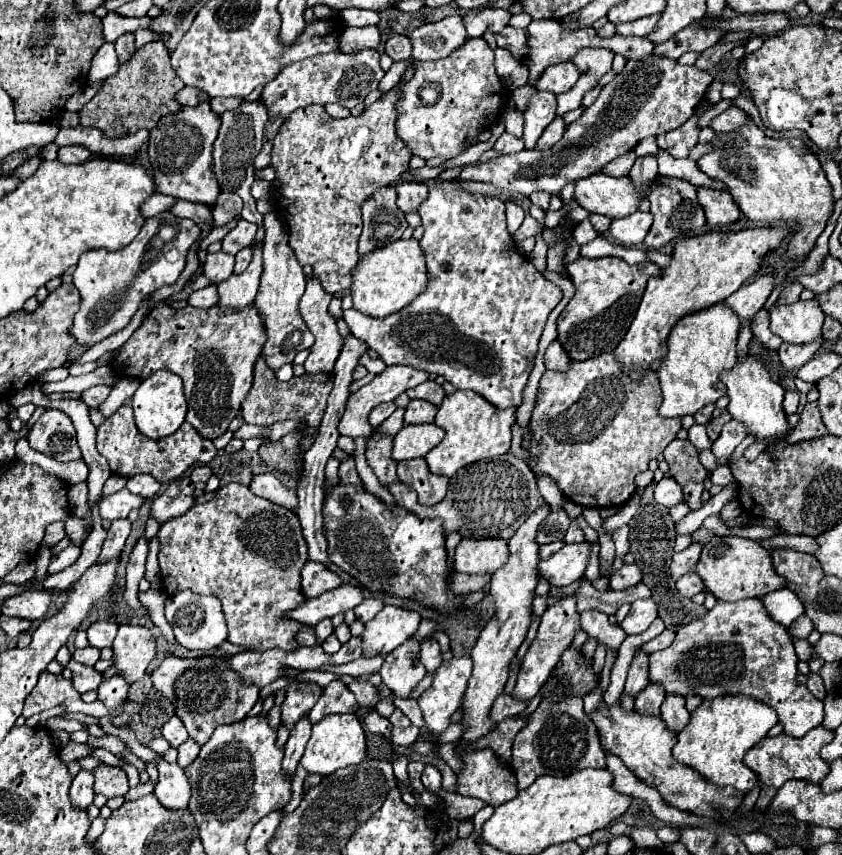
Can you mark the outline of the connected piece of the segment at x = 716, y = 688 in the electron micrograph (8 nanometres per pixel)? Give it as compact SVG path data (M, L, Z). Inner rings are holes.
M759 598L717 602L703 618L681 626L669 648L649 656L649 682L661 684L667 694L679 696L747 696L771 708L779 716L783 732L803 736L823 722L823 702L805 684L797 682L797 652L787 628L775 622Z

